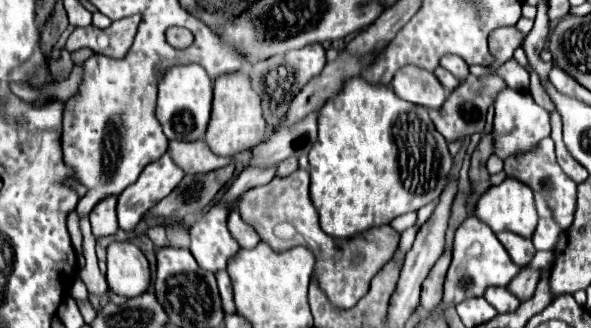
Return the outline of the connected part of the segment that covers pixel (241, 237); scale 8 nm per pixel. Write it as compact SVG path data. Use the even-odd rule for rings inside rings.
M238 210L230 212L228 228L230 228L232 236L240 242L240 248L254 248L260 242L260 236L256 236L256 230L250 224L244 224Z

